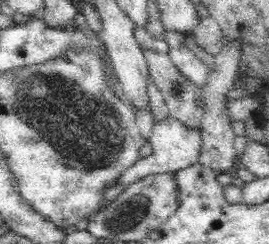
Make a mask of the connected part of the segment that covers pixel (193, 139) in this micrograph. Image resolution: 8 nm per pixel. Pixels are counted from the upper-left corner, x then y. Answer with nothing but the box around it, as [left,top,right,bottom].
[102,117,202,193]

